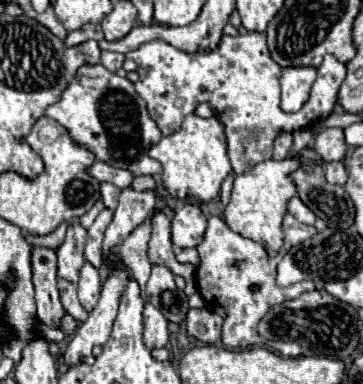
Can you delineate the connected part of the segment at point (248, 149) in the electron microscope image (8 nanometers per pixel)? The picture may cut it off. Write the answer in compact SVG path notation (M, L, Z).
M249 32L239 36L223 36L215 52L189 54L173 48L163 40L141 44L137 50L125 54L137 62L139 80L135 90L147 102L149 116L157 122L159 130L175 134L187 114L195 112L201 102L209 102L225 126L227 156L235 174L251 172L259 162L269 160L273 154L273 140L281 132L295 132L325 120L335 104L341 82L345 80L347 66L333 54L327 54L317 70L317 80L311 88L309 102L299 112L285 112L279 106L279 76L281 66L271 58L265 32Z

